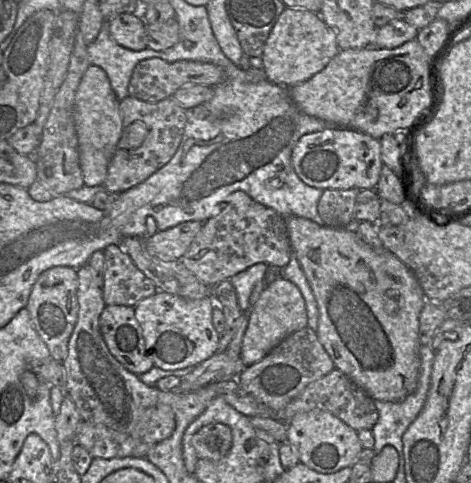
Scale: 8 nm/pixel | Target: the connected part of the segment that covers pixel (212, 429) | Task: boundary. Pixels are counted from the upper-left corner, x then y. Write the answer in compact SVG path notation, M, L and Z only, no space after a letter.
M211 423L197 431L191 443L198 459L218 461L232 446L232 431L225 424Z

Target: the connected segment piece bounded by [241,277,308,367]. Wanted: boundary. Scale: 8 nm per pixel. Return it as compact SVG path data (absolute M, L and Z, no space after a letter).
M284 277L274 280L264 289L249 314L241 349L245 367L262 360L289 335L306 328L307 323L306 304L299 288Z

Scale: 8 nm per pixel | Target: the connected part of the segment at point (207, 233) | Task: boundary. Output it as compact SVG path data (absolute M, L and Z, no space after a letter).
M243 191L233 192L226 207L203 223L195 239L180 259L202 283L214 288L224 280L257 263L284 268L292 256L285 219Z

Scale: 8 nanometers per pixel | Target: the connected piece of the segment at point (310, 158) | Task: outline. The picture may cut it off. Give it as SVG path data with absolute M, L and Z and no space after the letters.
M327 128L303 135L292 150L291 163L298 177L311 187L322 190L375 190L383 166L381 142L354 129Z

